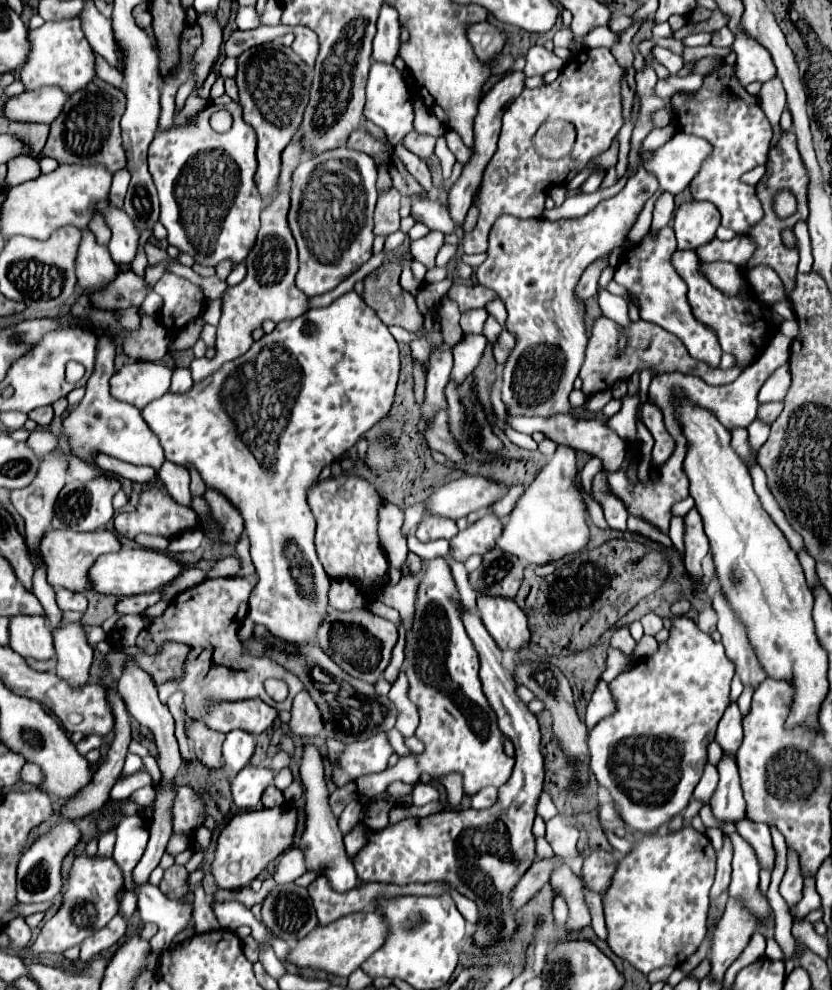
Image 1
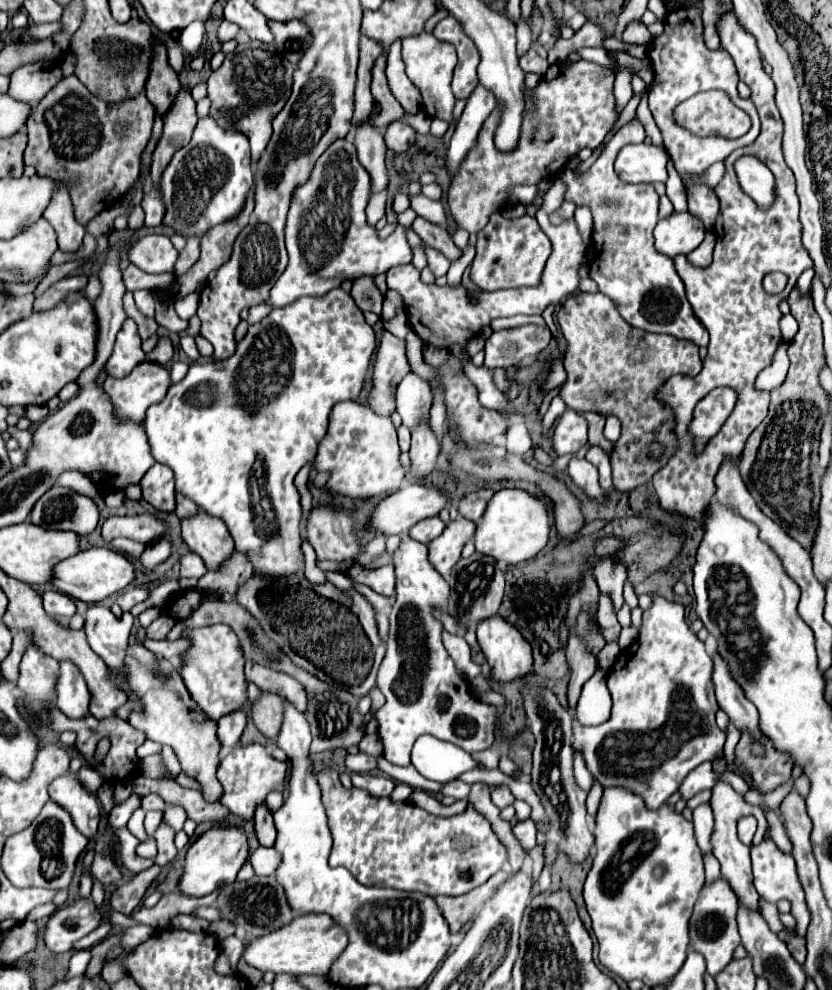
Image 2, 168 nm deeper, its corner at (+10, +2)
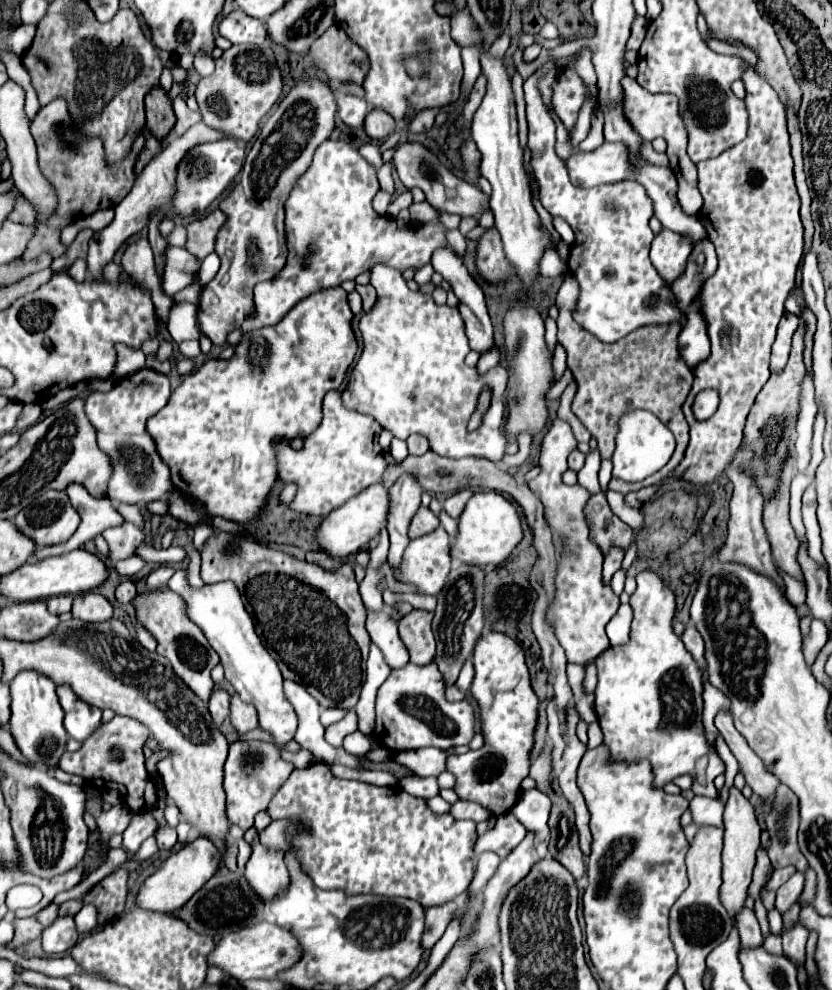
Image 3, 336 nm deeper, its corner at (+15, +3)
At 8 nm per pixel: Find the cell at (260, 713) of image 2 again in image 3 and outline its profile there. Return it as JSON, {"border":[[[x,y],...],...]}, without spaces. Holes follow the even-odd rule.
{"border":[[[238,694],[232,696],[230,702],[230,722],[238,732],[250,732],[258,728],[258,714],[252,704],[246,704],[240,700]]]}

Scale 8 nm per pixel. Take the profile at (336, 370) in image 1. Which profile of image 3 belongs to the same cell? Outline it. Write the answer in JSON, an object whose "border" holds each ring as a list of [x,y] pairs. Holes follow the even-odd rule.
{"border":[[[340,286],[338,288],[326,288],[326,290],[318,292],[318,294],[312,294],[312,296],[304,298],[302,302],[298,302],[280,320],[280,324],[264,326],[264,328],[258,328],[258,330],[252,330],[252,332],[244,334],[242,340],[236,346],[234,356],[230,360],[208,360],[200,368],[194,368],[190,374],[186,374],[182,378],[180,386],[176,390],[172,390],[172,396],[170,396],[168,404],[160,410],[160,414],[154,414],[148,420],[148,424],[146,424],[152,440],[156,442],[156,450],[160,454],[160,458],[170,468],[170,478],[172,478],[174,488],[184,492],[186,498],[200,502],[208,510],[208,514],[212,514],[212,516],[222,516],[226,520],[234,520],[234,522],[240,522],[240,524],[256,522],[262,516],[262,512],[264,512],[264,508],[268,504],[270,492],[272,492],[272,488],[274,488],[274,484],[278,480],[278,450],[276,450],[276,446],[278,444],[290,444],[296,436],[306,438],[306,436],[310,436],[320,426],[324,396],[330,390],[338,390],[340,388],[340,384],[346,378],[346,372],[348,372],[350,364],[356,358],[358,342],[356,342],[356,336],[354,336],[354,330],[352,330],[352,316],[354,314],[350,312],[350,306],[348,306],[348,294]]]}

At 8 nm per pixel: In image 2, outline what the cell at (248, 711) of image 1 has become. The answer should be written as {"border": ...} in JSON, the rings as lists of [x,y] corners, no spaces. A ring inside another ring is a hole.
{"border":[[[217,623],[183,631],[181,639],[187,639],[191,643],[187,651],[181,655],[181,675],[191,697],[199,703],[203,713],[209,719],[219,719],[235,709],[241,709],[247,699],[243,675],[245,657],[233,629],[229,625]]]}

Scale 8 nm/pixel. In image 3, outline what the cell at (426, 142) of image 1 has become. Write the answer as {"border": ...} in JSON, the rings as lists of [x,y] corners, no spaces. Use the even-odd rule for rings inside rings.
{"border":[[[372,110],[368,114],[368,118],[364,120],[364,132],[372,138],[372,140],[384,140],[388,138],[396,128],[396,120],[384,112],[384,110]]]}

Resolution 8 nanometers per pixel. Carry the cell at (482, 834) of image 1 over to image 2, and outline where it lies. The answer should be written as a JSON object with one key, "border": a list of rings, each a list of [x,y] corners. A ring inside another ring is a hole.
{"border":[[[329,765],[317,771],[317,783],[333,837],[329,865],[345,867],[361,885],[419,891],[431,897],[461,895],[485,883],[507,861],[507,851],[489,821],[473,807],[463,815],[437,817],[405,801],[371,797],[357,787],[345,789]]]}

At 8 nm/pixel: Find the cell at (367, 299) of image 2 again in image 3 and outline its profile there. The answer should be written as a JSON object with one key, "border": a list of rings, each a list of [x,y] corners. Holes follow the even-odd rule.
{"border":[[[356,284],[356,292],[362,296],[362,306],[364,306],[364,312],[372,310],[374,302],[376,302],[376,290],[368,284],[368,286],[360,286]]]}

